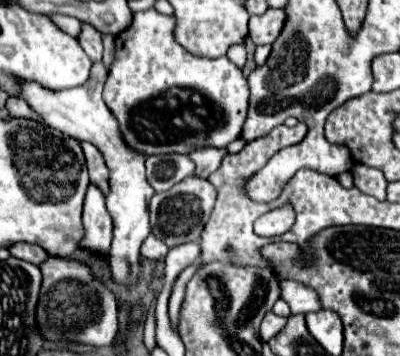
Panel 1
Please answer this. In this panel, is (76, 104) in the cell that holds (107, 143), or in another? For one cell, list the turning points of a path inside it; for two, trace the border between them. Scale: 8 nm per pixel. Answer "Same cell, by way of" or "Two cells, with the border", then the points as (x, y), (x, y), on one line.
Same cell, by way of (88, 123)

